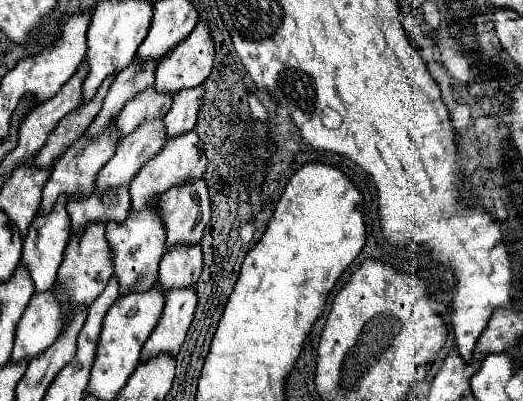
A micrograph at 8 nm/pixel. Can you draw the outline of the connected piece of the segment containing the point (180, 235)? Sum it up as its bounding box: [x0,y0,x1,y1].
[159,178,211,246]

